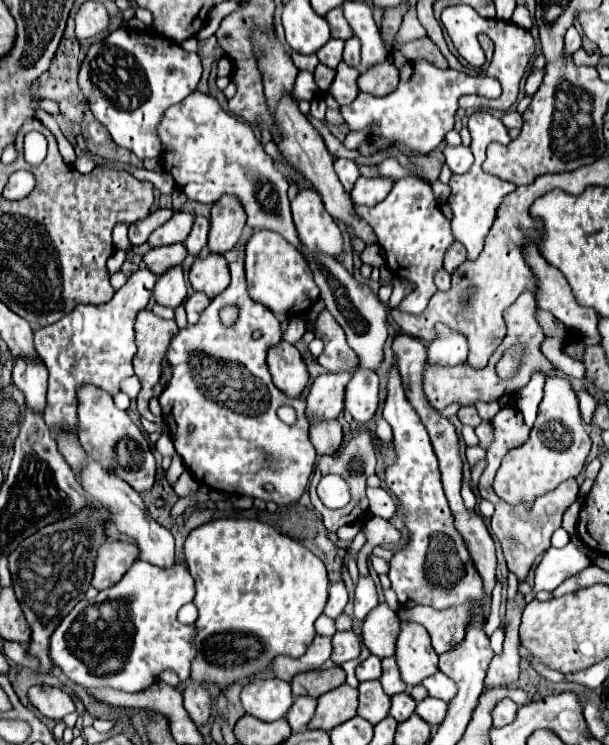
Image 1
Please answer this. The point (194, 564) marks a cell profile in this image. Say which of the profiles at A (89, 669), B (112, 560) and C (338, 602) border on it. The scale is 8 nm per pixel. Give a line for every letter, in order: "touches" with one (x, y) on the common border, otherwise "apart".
A: touches (196, 650)
B: apart
C: touches (326, 599)

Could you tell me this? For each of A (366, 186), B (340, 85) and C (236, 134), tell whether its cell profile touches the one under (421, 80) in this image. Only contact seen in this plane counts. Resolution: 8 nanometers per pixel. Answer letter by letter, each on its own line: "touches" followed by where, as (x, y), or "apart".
A: apart
B: touches (352, 101)
C: apart

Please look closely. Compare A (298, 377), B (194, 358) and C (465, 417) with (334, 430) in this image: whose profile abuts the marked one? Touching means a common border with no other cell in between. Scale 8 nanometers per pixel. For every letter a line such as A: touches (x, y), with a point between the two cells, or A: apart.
A: apart
B: touches (310, 439)
C: apart

